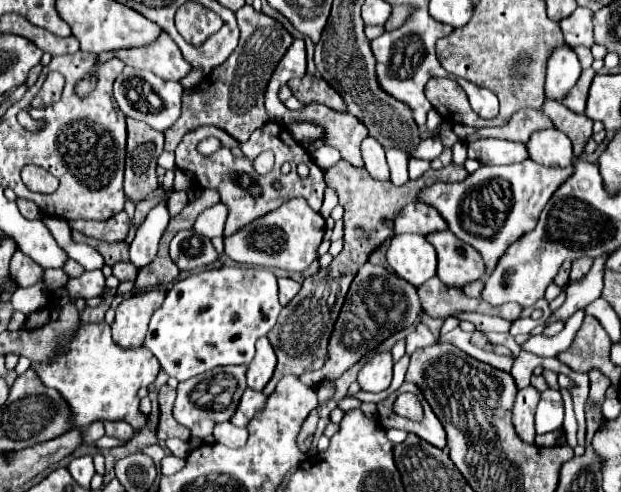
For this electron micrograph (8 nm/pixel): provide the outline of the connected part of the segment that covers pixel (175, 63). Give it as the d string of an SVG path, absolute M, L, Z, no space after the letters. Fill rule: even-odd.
M163 30L159 38L147 46L131 48L131 50L111 50L99 54L99 60L105 62L109 58L117 56L123 60L127 66L135 66L141 70L151 70L153 74L165 78L165 80L175 80L179 82L191 66L187 66L181 50L175 46L173 38Z

